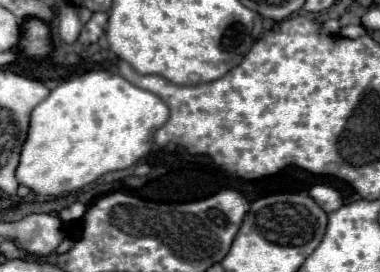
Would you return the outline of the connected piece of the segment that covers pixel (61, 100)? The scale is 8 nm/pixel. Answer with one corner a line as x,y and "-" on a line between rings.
90,71
58,85
40,105
32,109
28,137
22,145
20,163
16,167
16,181
30,187
38,195
64,195
86,187
102,175
118,169
128,169
148,155
152,137
162,123
168,119
168,107
158,95
134,87
124,77
108,71

